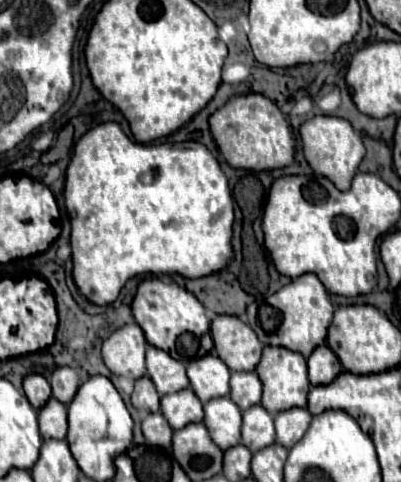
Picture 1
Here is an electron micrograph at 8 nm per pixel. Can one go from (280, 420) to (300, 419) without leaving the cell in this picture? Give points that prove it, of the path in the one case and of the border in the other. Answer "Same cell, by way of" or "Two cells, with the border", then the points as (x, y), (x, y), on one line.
Same cell, by way of (283, 418)

